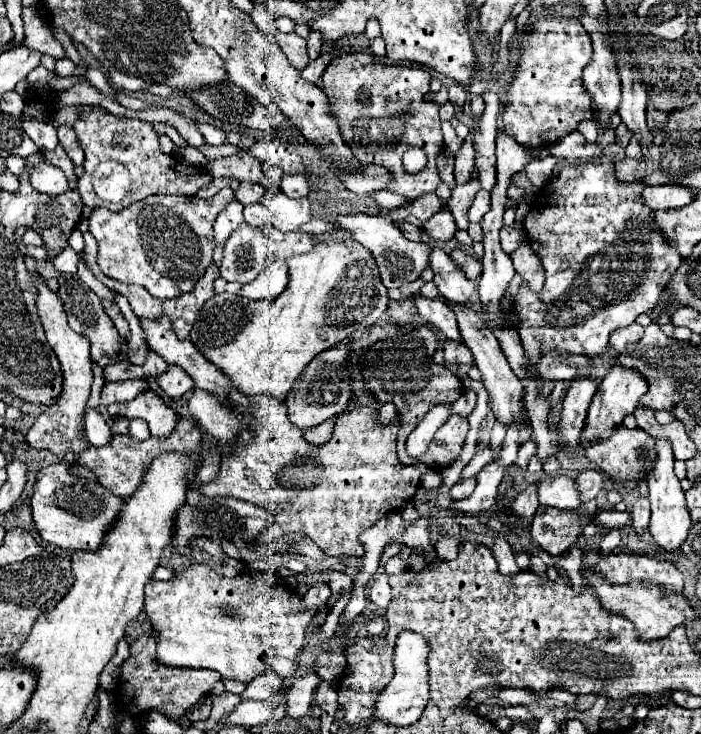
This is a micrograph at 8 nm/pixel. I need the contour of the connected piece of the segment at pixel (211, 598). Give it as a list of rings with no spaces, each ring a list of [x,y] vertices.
[[[192,563],[184,573],[170,581],[150,581],[146,585],[144,611],[158,639],[156,661],[168,667],[190,667],[190,669],[214,669],[224,679],[238,679],[250,683],[254,677],[270,667],[274,655],[296,659],[304,645],[304,631],[310,623],[312,611],[300,609],[300,597],[282,585],[274,575],[252,571],[240,573],[238,577],[218,575],[206,563]]]

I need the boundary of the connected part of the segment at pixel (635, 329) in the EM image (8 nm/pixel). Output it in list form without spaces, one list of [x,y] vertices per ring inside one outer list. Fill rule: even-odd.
[[[632,323],[632,325],[628,325],[628,327],[622,327],[622,329],[612,331],[610,345],[612,345],[612,349],[614,349],[616,353],[624,353],[630,343],[636,343],[636,341],[642,337],[642,333],[644,333],[642,325]]]

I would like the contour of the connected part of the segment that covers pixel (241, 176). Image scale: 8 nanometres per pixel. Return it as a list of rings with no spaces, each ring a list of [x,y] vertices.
[[[250,153],[210,161],[206,165],[206,171],[212,173],[212,177],[232,177],[238,181],[248,181],[248,183],[260,183],[264,177],[262,163]]]

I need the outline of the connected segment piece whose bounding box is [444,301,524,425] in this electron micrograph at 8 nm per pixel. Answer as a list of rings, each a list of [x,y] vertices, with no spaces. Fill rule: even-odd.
[[[444,301],[454,313],[456,313],[456,321],[458,321],[458,327],[460,327],[460,333],[462,333],[462,339],[464,343],[468,345],[468,349],[472,351],[474,355],[474,363],[476,367],[480,369],[482,373],[482,383],[486,387],[486,391],[490,393],[490,407],[496,415],[496,419],[500,419],[504,425],[512,423],[514,419],[522,419],[524,417],[524,407],[522,407],[522,383],[520,379],[514,375],[512,367],[508,365],[508,359],[506,355],[502,353],[500,349],[500,343],[498,339],[494,337],[494,333],[478,319],[476,311],[472,307],[466,307],[466,305],[452,305],[452,301]]]

